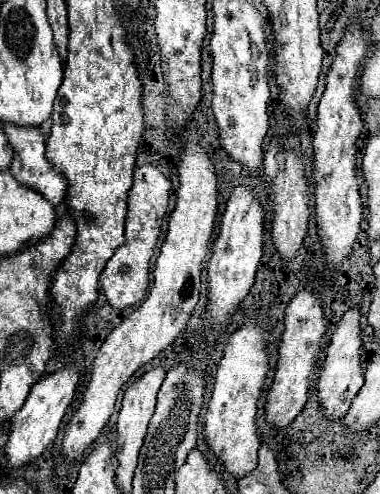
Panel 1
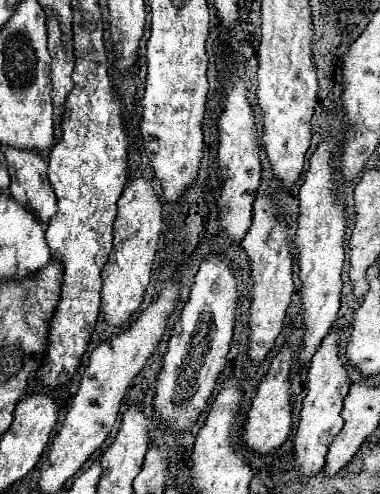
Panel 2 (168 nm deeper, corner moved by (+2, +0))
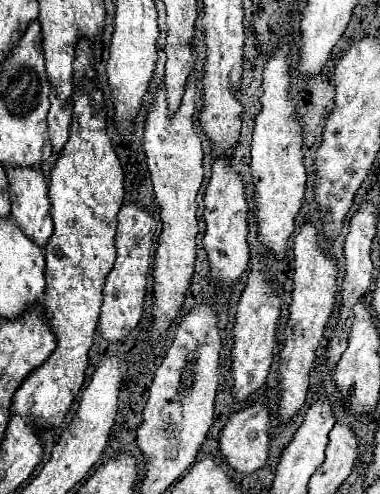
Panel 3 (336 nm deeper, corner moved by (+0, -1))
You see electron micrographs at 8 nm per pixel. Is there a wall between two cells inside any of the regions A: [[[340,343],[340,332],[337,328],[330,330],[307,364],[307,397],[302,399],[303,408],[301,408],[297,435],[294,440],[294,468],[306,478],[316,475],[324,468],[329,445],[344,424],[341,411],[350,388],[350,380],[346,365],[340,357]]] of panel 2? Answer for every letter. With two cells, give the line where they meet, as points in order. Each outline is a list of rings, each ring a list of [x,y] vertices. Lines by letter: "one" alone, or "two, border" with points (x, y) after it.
A: one

